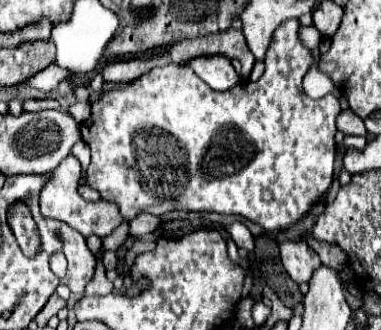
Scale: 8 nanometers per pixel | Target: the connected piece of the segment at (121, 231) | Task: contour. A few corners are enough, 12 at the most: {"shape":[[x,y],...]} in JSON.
{"shape":[[128,220],[112,236],[104,238],[104,251],[116,251],[128,234]]}

